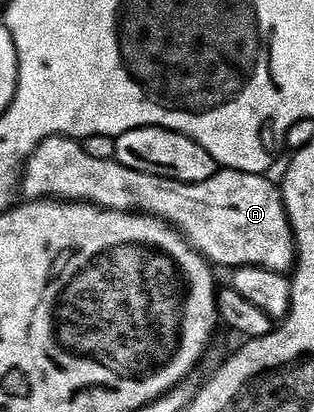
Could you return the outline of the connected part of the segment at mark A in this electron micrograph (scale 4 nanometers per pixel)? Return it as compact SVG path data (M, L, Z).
M53 134L44 138L29 154L19 171L19 190L26 199L51 198L71 202L91 202L105 210L144 212L161 218L179 231L182 238L205 259L217 266L262 266L282 272L288 271L295 261L293 235L289 228L289 217L281 202L281 192L276 181L265 174L218 168L207 180L180 182L174 178L160 178L158 174L145 174L121 166L113 158L99 160L87 156L84 145L78 139L64 134Z

